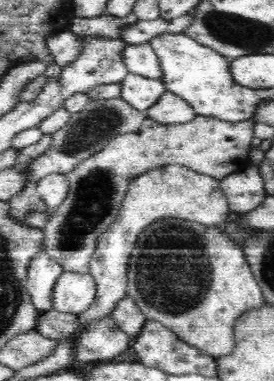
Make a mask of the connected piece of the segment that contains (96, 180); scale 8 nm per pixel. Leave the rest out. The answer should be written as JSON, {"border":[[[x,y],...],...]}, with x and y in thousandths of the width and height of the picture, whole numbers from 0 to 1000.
{"border":[[[712,302],[704,315],[672,325],[580,328],[533,310],[496,346],[405,362],[365,399],[237,454],[255,507],[157,601],[161,656],[230,711],[328,717],[361,617],[420,583],[485,467],[602,433],[653,430],[803,475],[880,446],[869,433],[901,433],[931,367],[931,325],[923,312],[843,323]]]}

